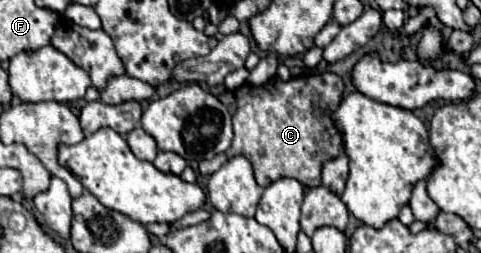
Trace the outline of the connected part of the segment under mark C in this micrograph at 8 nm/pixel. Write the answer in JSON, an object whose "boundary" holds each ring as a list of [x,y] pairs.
{"boundary":[[[330,72],[298,76],[286,82],[274,76],[262,86],[244,84],[238,90],[226,90],[220,94],[220,100],[228,104],[234,120],[232,152],[252,162],[260,186],[268,186],[280,178],[294,178],[304,188],[320,186],[322,162],[336,158],[342,150],[342,134],[334,122],[342,90],[340,76]]]}

